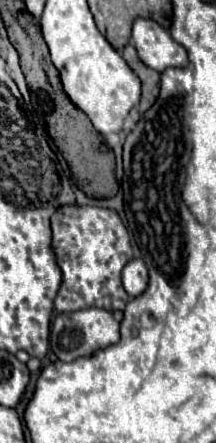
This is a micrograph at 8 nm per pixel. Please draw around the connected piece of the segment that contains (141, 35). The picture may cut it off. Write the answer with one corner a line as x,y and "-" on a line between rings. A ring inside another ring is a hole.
137,18
133,24
133,46
145,66
163,72
167,68
185,68
187,52
179,46
167,30
155,20

